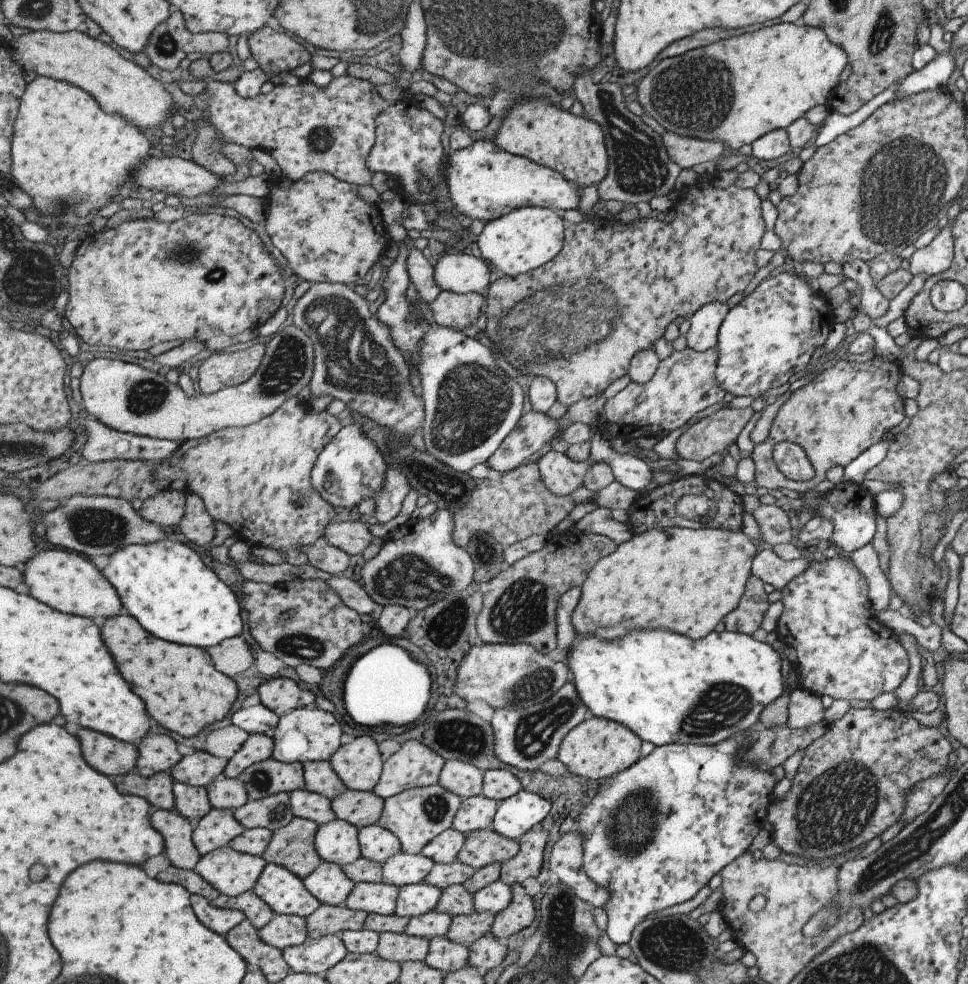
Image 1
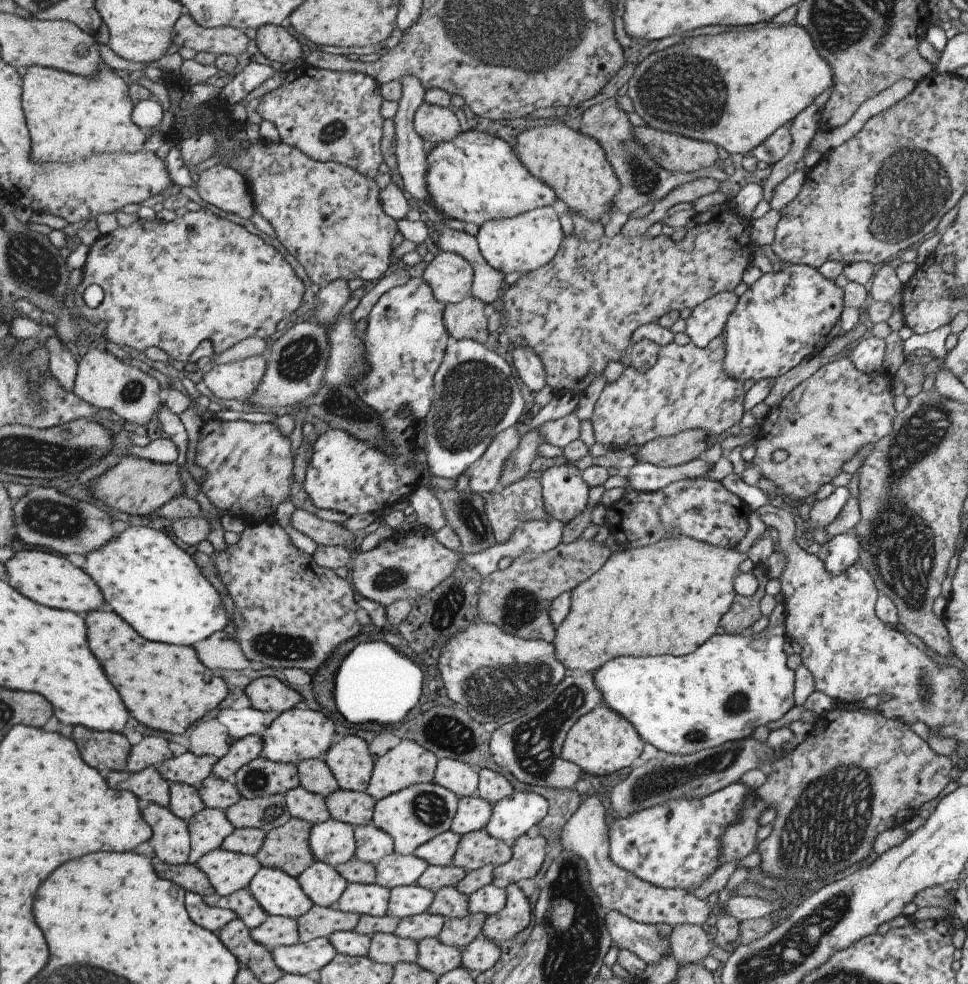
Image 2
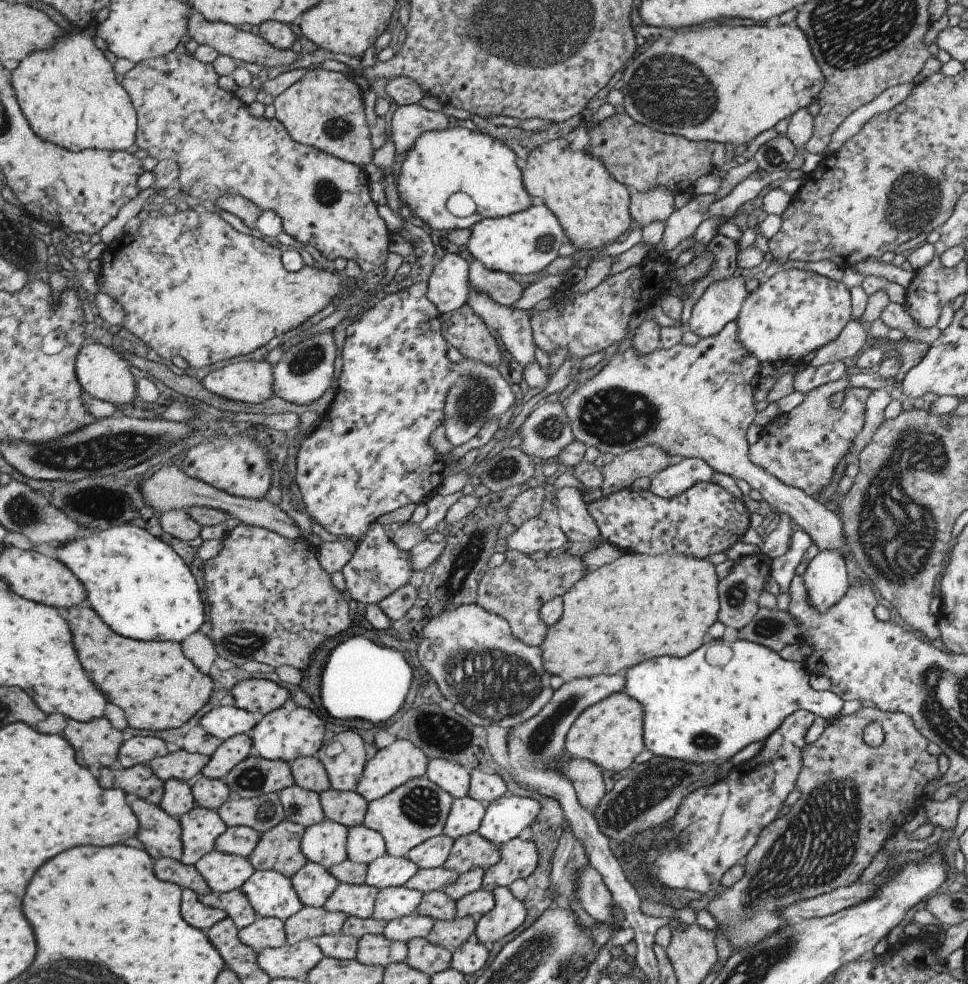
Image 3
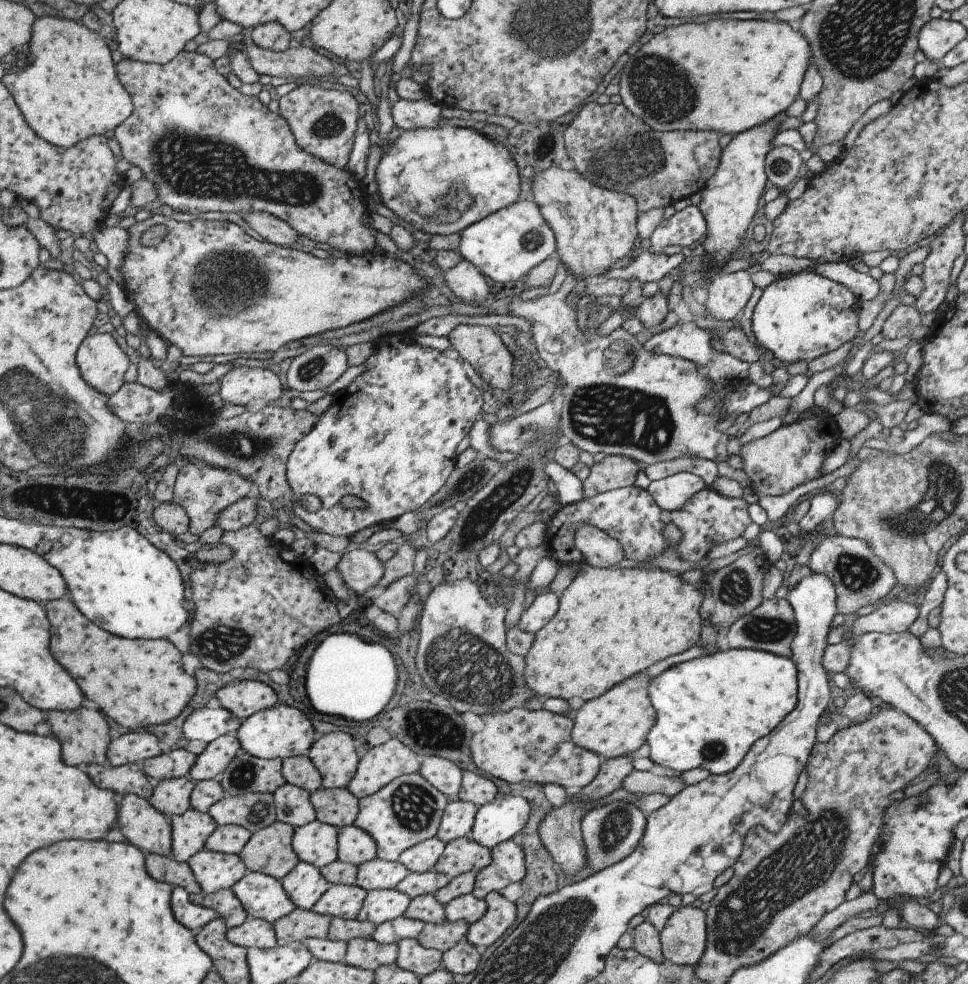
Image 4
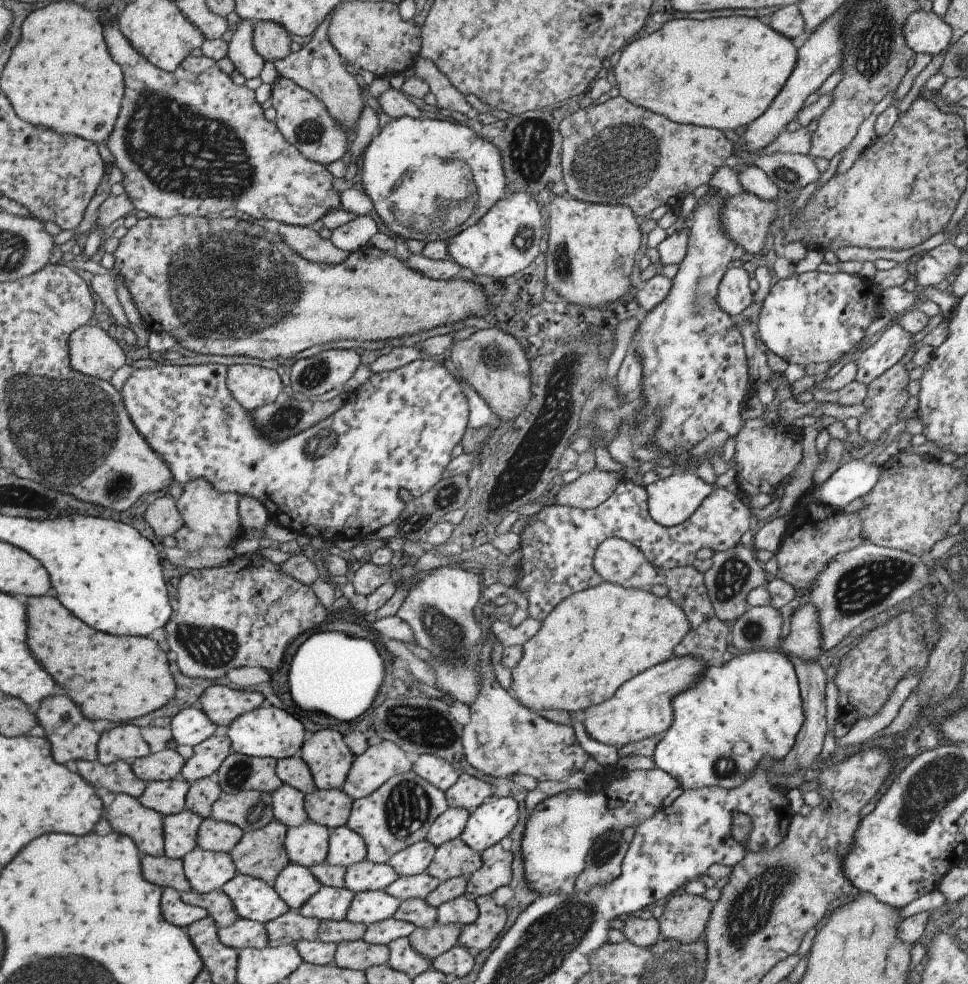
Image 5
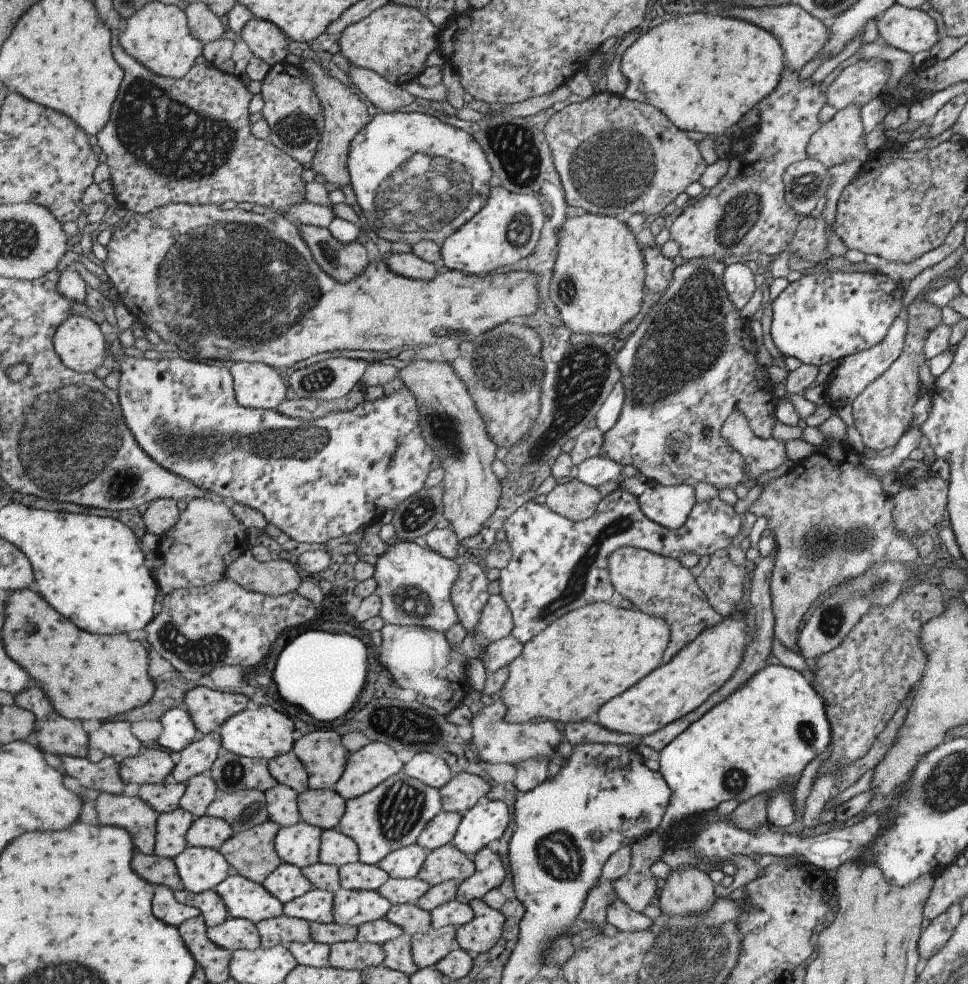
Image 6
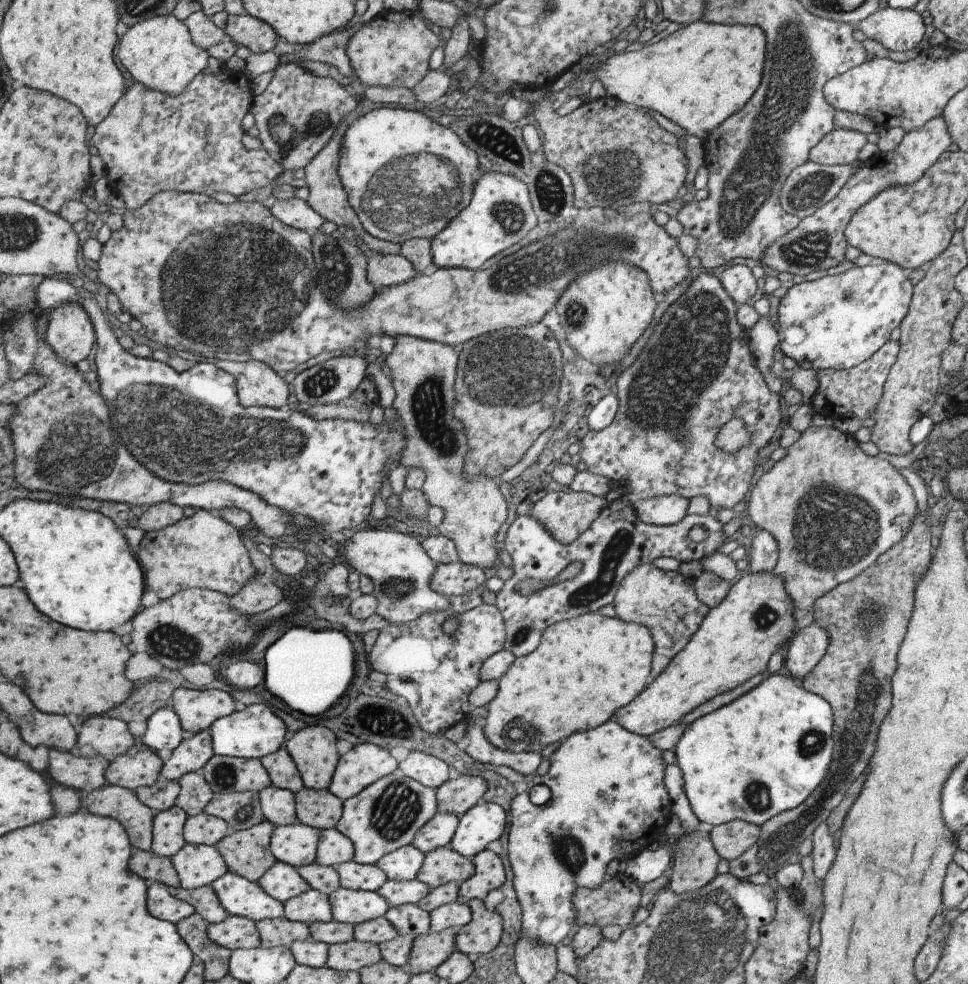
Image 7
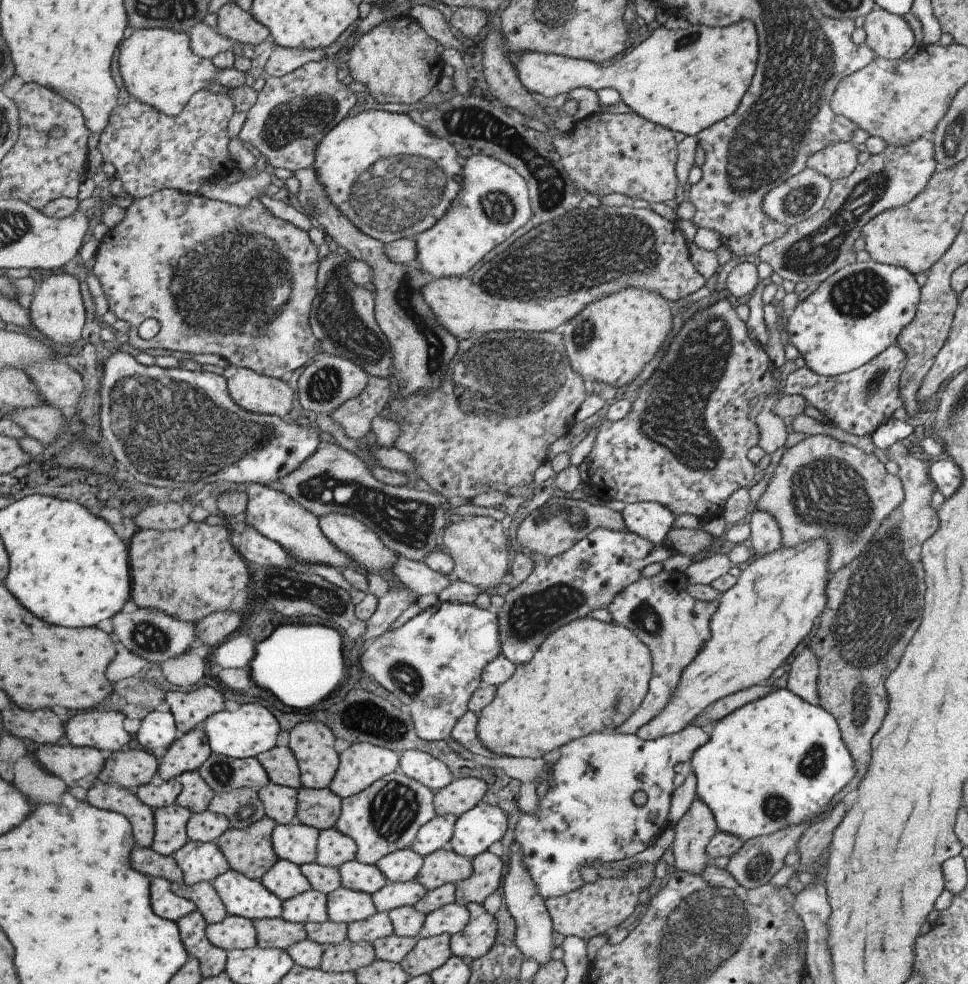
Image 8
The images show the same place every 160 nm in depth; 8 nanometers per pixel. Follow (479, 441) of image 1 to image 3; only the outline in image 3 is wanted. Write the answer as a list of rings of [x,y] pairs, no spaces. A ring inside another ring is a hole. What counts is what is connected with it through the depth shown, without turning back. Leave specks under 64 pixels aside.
[[[450,347],[448,353],[450,359],[464,369],[464,374],[447,395],[444,432],[453,446],[463,446],[479,434],[479,428],[485,424],[485,421],[492,418],[499,419],[499,416],[513,404],[513,394],[495,367],[473,363],[455,347]]]

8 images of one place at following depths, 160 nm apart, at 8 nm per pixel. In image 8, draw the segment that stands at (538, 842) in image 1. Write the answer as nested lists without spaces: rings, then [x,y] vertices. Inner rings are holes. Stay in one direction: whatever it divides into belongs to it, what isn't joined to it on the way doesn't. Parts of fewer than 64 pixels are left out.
[[[488,851],[479,854],[472,860],[475,874],[467,881],[458,883],[457,903],[461,906],[468,906],[477,902],[482,904],[487,896],[494,893],[494,890],[502,884],[503,864],[499,857],[490,854]]]

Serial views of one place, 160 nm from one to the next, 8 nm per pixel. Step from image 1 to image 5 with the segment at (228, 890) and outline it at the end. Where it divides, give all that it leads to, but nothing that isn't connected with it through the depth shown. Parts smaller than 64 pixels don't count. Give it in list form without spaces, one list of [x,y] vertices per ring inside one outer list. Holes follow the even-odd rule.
[[[197,847],[182,860],[193,891],[199,893],[223,889],[239,874],[230,853],[205,851],[202,847]]]

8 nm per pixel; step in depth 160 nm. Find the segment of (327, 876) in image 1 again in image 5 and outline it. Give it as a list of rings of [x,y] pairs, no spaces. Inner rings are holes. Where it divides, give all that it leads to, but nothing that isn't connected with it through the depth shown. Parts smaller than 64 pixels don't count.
[[[298,863],[287,866],[273,886],[295,911],[299,911],[305,902],[309,902],[324,888],[313,871]]]

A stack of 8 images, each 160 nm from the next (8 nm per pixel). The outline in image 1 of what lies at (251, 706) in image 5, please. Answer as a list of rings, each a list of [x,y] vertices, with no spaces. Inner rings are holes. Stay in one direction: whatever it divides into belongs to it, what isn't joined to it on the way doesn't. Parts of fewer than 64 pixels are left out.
[[[285,677],[265,681],[258,686],[257,691],[261,704],[276,712],[280,717],[315,702],[315,694],[311,690],[305,690],[295,680]]]

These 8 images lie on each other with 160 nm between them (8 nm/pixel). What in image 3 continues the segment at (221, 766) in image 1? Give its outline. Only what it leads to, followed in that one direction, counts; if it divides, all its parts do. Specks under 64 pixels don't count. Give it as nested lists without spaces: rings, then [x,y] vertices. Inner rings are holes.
[[[180,749],[174,753],[166,754],[164,757],[154,758],[149,765],[161,780],[186,781],[197,776],[210,762],[210,756]]]

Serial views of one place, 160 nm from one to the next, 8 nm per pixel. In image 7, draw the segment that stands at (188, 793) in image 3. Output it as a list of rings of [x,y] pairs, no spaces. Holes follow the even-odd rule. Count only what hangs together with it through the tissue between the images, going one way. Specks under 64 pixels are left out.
[[[161,776],[154,786],[138,789],[136,794],[146,806],[149,806],[157,814],[176,806],[182,787],[179,781],[171,781]]]

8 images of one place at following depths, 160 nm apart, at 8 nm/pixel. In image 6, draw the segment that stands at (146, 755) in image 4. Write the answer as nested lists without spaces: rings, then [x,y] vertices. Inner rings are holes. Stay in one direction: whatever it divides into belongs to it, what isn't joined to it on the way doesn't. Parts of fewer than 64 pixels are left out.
[[[106,721],[90,734],[88,758],[93,763],[103,762],[109,757],[122,761],[139,756],[142,748],[131,723]]]

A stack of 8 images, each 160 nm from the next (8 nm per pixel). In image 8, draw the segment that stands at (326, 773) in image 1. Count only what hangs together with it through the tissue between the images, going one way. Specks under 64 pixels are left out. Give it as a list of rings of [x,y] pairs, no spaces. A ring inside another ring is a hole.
[[[289,745],[277,746],[267,753],[262,753],[258,760],[266,768],[273,783],[297,790],[303,788],[298,759]]]

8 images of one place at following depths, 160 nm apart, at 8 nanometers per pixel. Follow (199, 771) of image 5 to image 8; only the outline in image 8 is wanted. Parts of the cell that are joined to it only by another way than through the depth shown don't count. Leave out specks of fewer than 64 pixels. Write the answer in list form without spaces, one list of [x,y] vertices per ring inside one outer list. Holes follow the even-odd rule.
[[[199,726],[198,729],[190,733],[182,734],[171,748],[162,752],[159,775],[157,776],[158,780],[171,781],[173,778],[180,777],[188,771],[200,771],[212,755],[210,739],[207,737],[207,732],[203,726]]]

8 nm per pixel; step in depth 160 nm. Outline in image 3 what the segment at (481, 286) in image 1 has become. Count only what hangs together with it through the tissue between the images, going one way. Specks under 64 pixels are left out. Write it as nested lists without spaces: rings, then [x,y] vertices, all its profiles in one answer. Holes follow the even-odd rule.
[[[447,253],[439,260],[437,266],[427,273],[428,297],[438,306],[439,312],[446,315],[459,310],[467,304],[470,293],[470,264],[457,253]]]

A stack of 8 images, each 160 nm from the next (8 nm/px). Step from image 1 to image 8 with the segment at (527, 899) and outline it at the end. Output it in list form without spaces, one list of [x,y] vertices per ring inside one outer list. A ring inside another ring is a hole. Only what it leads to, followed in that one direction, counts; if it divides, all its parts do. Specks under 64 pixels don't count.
[[[470,903],[470,922],[464,930],[452,936],[453,955],[479,959],[494,946],[498,934],[498,922],[482,904]]]

